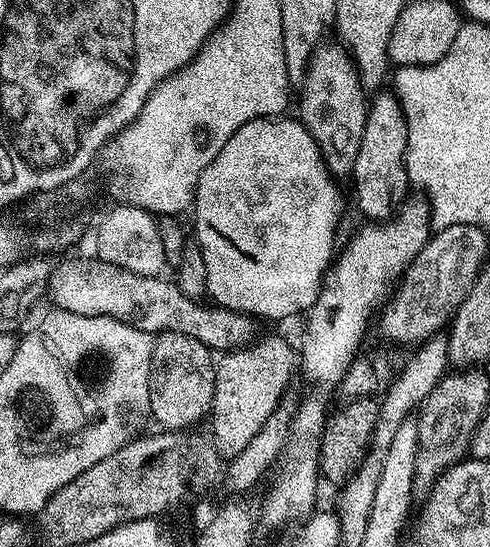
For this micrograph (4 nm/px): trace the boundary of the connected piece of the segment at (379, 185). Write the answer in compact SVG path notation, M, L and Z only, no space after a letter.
M391 90L373 94L368 103L366 129L362 133L362 145L358 145L358 157L354 157L354 169L350 182L356 186L356 207L368 221L392 218L410 195L408 170L406 169L406 117L402 105Z

